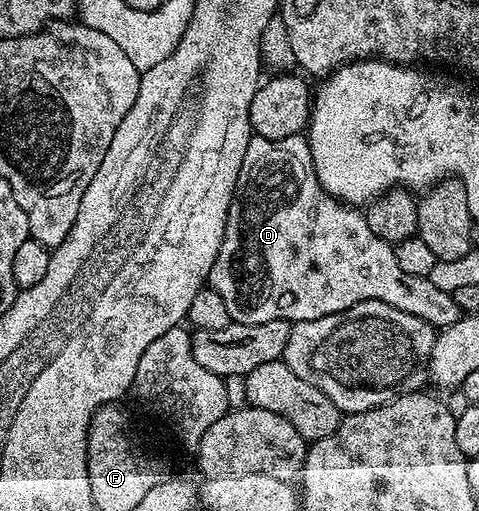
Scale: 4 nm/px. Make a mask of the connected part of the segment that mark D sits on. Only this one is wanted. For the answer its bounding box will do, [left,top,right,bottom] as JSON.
[209,135,461,330]

